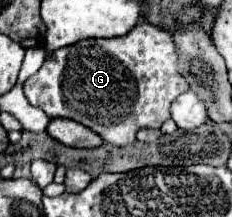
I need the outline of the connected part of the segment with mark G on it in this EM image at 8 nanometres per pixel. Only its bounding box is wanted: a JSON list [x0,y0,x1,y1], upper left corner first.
[25,22,189,146]

